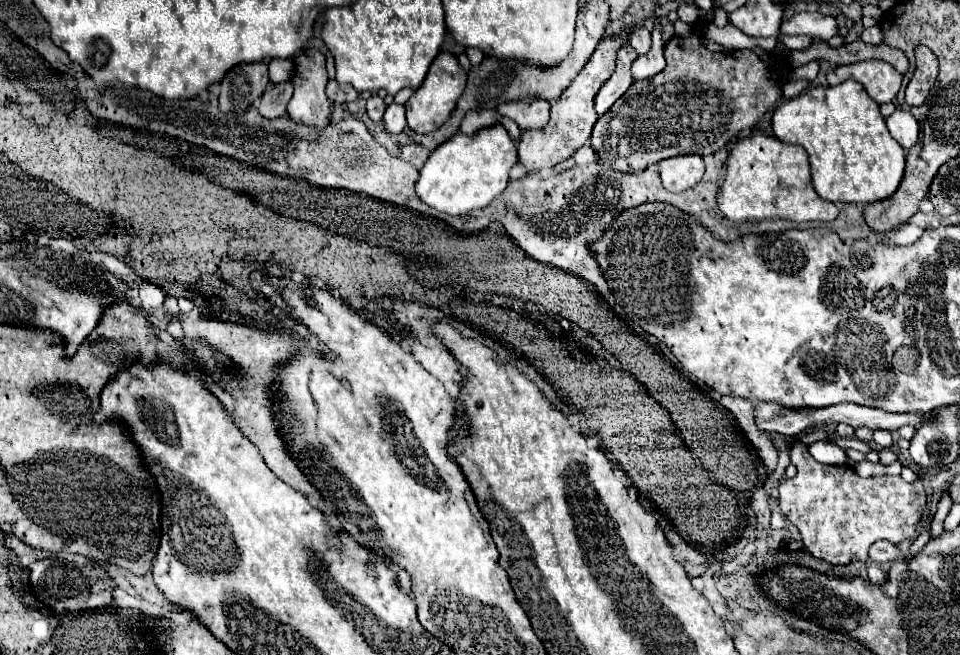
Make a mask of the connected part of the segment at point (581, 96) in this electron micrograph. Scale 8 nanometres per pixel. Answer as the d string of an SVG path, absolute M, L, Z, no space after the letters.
M622 30L618 36L602 40L600 46L596 46L594 54L582 68L582 72L574 78L574 82L568 86L568 90L552 104L550 108L550 122L542 130L528 130L522 132L520 142L518 142L518 162L528 170L528 172L538 172L544 168L552 168L564 160L568 160L580 146L584 146L590 138L592 126L598 118L594 110L594 96L600 90L600 86L610 78L616 66L616 52L618 48L628 42L630 30Z

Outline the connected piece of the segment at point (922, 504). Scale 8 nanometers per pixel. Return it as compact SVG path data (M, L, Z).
M794 442L790 448L790 460L798 468L796 476L790 480L782 480L780 484L780 510L786 518L800 530L804 548L830 564L848 564L854 560L868 560L870 542L888 540L892 544L900 544L916 536L916 526L920 524L928 502L922 482L908 484L900 476L876 476L876 478L858 478L850 466L830 466L816 462L808 450L808 444Z

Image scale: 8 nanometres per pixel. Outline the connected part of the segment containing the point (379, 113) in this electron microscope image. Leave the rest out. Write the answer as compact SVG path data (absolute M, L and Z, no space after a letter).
M372 94L372 96L368 98L366 110L368 110L368 118L370 118L372 122L382 122L382 116L384 116L386 104L384 104L384 100L382 100L378 94Z

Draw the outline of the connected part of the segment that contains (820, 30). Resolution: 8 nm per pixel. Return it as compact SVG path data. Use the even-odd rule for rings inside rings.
M798 12L792 18L782 22L780 34L828 40L828 38L836 36L836 20L834 20L834 16L822 14L822 12Z

